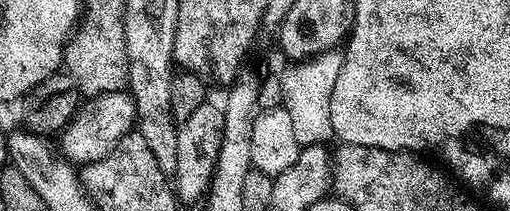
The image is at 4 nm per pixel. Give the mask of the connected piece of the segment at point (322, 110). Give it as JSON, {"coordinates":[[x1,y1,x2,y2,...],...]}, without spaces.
{"coordinates":[[340,50,323,51,318,55,312,55,309,59,303,59,289,65,285,72,280,72,279,78,283,85,283,106,287,113,291,113,291,125,295,128,295,137,301,140,302,147,315,147,328,144,328,139,334,138,331,129,331,93,335,89,335,80,339,78,339,69,345,60]]}

